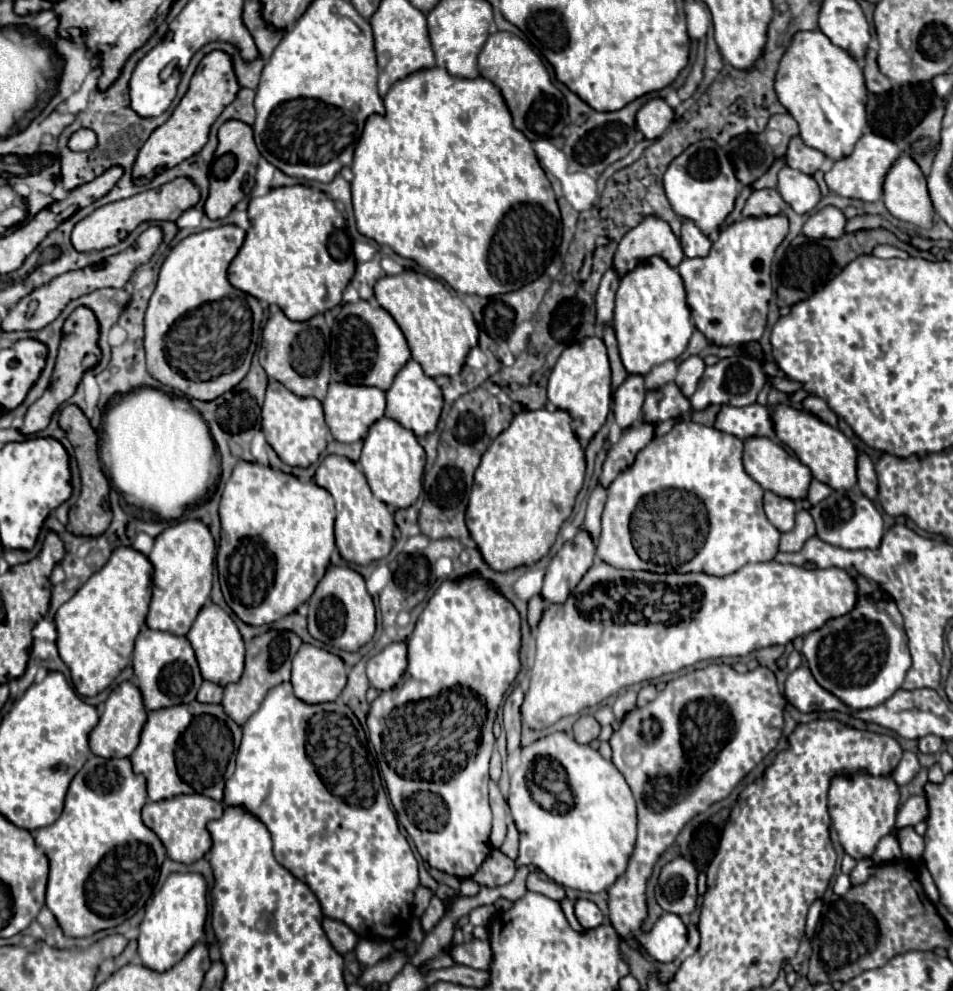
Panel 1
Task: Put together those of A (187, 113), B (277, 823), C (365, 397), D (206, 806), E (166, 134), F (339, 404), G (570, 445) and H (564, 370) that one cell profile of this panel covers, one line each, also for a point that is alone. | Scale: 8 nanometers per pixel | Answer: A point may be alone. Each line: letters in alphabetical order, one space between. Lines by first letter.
A E
B
C F
D
G
H

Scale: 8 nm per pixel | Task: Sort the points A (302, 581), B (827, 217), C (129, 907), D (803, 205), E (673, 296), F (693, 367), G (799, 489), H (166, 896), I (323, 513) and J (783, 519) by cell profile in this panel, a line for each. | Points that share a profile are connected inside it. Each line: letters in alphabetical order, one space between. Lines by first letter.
A I
B
C
D
E
F
G
H
J

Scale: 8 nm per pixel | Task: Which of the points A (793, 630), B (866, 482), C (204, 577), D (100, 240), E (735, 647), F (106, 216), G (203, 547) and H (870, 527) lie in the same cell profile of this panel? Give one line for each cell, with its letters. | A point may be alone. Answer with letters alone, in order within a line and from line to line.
A E
B
C G
D F
H

